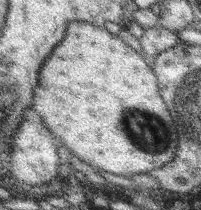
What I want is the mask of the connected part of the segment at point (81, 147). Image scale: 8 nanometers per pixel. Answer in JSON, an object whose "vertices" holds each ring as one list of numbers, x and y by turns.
{"vertices":[[79,20,73,21,68,28,68,35,62,40,61,48,57,47,57,52,49,58,49,64,45,64,41,73,41,88,37,90,35,96,35,104,32,108,42,116,45,124,55,132,56,138,63,144,70,152,79,157,82,161,90,164,95,169,105,170,119,176,135,176,137,174,151,174,158,168,163,168,176,159,180,151,180,129,176,125,176,120,169,110,168,103,164,99,160,87,160,77,157,76,153,65,148,63,145,54,137,52,123,42,123,40,115,34,112,34,106,27,97,26,81,22]]}

